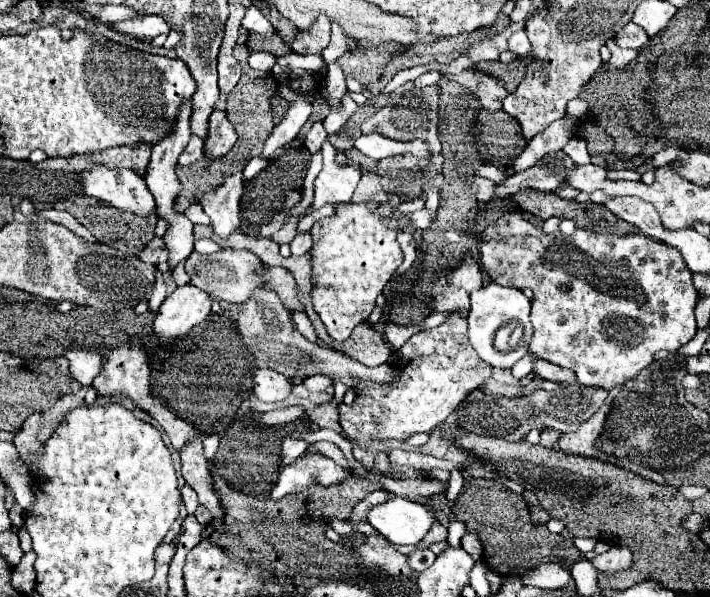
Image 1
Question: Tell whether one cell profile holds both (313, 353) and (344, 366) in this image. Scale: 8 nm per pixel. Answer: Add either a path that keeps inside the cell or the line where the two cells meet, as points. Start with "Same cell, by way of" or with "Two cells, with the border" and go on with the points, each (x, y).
Same cell, by way of (330, 356)

